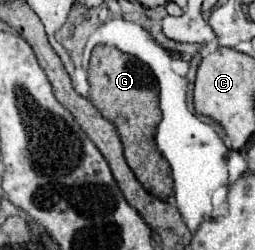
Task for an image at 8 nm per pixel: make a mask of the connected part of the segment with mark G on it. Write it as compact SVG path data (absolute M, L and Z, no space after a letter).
M100 44L92 50L88 80L90 102L100 110L104 118L108 118L116 126L124 144L124 156L128 166L134 170L136 178L150 194L166 200L172 192L172 178L170 166L158 152L154 142L156 126L162 118L162 112L158 108L158 82L154 74L136 56L130 56L114 46Z

